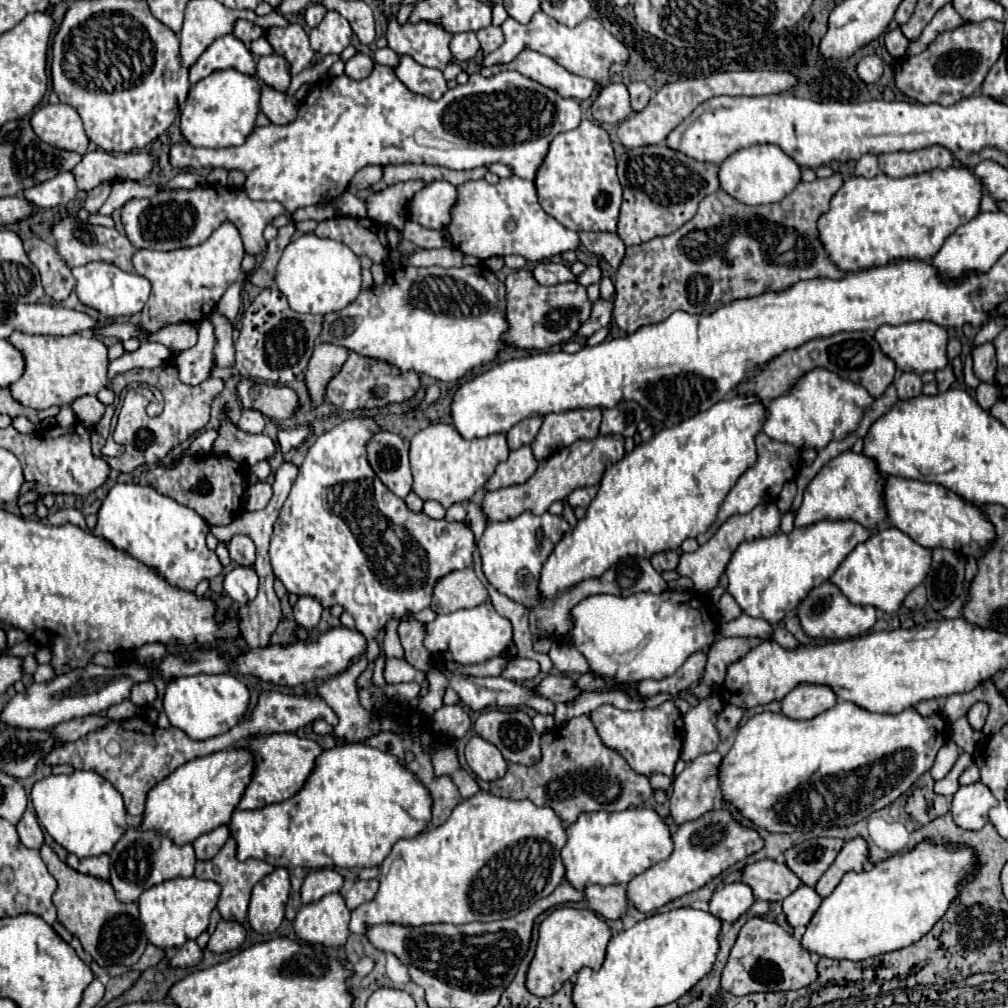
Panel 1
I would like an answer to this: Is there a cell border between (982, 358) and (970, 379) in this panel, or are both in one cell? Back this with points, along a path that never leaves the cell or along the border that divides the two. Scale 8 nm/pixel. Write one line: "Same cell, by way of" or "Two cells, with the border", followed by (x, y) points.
Two cells, with the border (971, 351), (973, 357), (973, 371), (982, 382)

